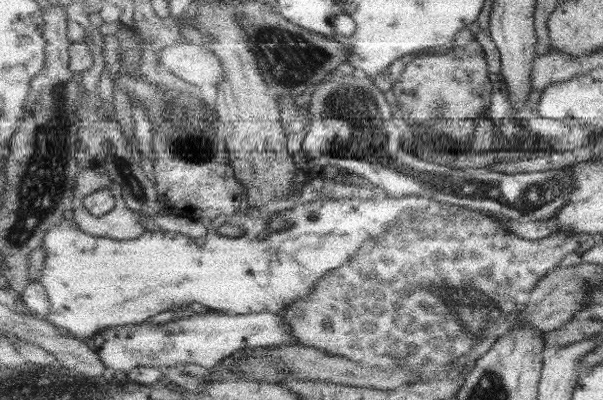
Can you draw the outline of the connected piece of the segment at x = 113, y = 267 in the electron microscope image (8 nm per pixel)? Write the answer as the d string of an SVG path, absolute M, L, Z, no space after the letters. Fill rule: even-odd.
M412 196L412 198L383 198L376 197L370 199L356 199L356 198L330 198L318 199L312 201L311 203L296 203L293 206L281 206L278 211L272 211L272 213L267 211L259 211L257 217L250 217L245 213L236 213L232 216L222 215L218 218L212 219L209 227L208 234L206 236L206 241L203 245L198 246L194 242L194 238L191 236L180 234L179 232L172 231L147 231L138 238L132 240L122 240L106 238L94 234L88 234L86 231L82 230L75 219L67 220L62 219L58 224L55 224L53 228L47 232L45 236L45 241L43 248L46 250L47 257L44 261L44 267L40 272L38 280L45 286L50 299L50 314L46 314L44 317L47 324L55 329L63 331L65 334L70 336L78 337L79 339L90 340L98 333L103 330L122 326L122 325L139 325L147 322L148 318L156 316L156 314L162 314L162 312L168 312L168 310L179 312L180 306L188 306L192 302L198 302L206 307L210 311L214 312L229 312L231 314L252 314L258 312L270 311L274 314L282 313L283 310L293 302L300 299L305 299L310 293L314 292L318 281L326 274L326 270L332 270L332 268L338 268L342 264L346 264L352 256L354 256L358 249L369 239L368 236L382 236L396 220L402 212L406 210L428 210L429 213L442 214L442 216L449 217L452 213L465 213L470 210L466 206L456 206L454 204L440 204L440 202L434 202L430 198L424 198L422 196ZM276 217L284 217L289 222L289 228L283 228L282 230L271 230L269 228L269 222ZM223 224L233 224L234 226L239 226L243 228L244 234L239 237L232 237L222 235L219 233L219 228Z

